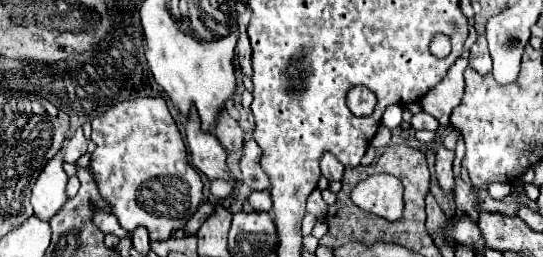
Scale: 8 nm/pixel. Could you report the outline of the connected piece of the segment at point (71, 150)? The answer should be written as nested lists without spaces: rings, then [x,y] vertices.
[[[76,130],[76,134],[74,134],[74,136],[68,140],[68,144],[66,144],[64,160],[74,166],[74,164],[78,162],[78,158],[80,158],[82,154],[86,154],[86,144],[88,144],[88,140],[84,138],[82,130]]]

